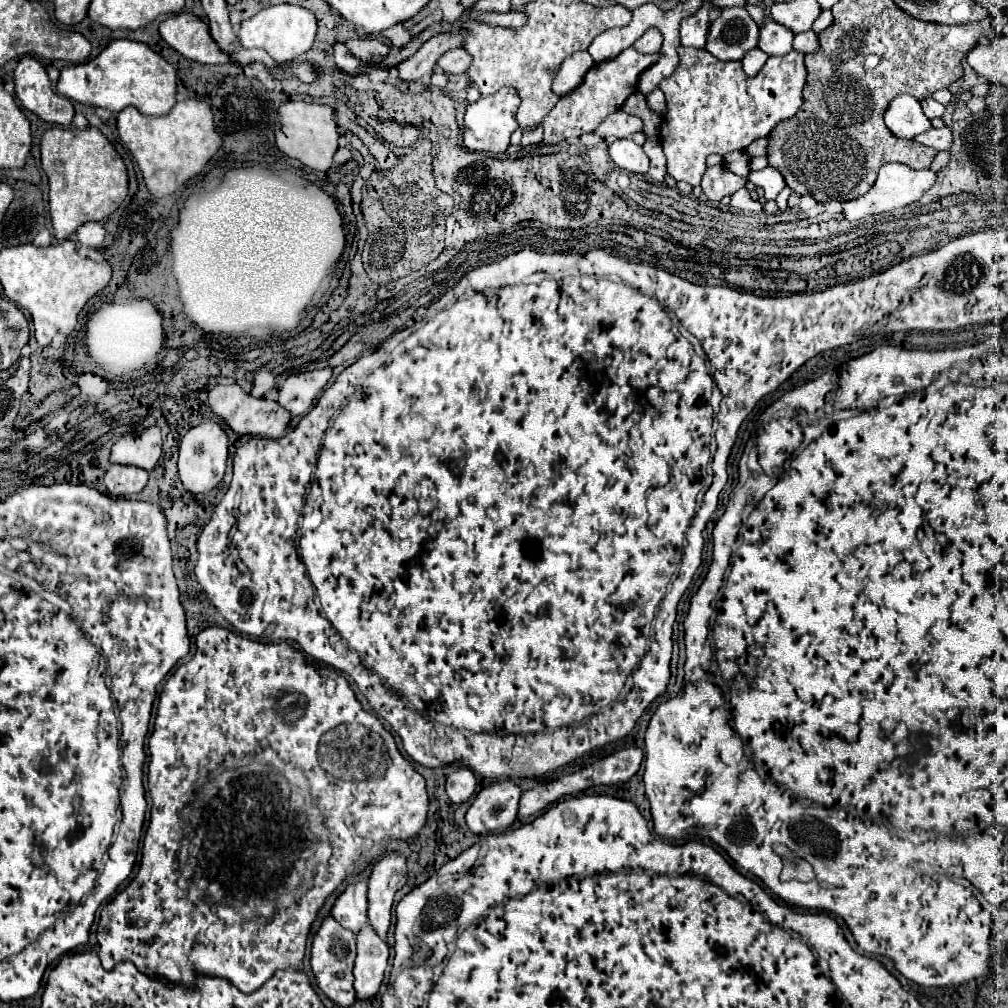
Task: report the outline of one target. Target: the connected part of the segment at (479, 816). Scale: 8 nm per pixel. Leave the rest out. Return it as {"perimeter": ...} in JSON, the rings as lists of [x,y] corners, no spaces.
{"perimeter":[[[511,780],[485,786],[467,810],[467,826],[475,834],[503,832],[517,820],[521,788]]]}

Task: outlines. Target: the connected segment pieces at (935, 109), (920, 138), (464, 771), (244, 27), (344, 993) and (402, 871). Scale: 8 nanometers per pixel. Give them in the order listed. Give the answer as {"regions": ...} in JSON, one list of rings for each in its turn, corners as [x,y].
{"regions":[[[[927,98],[927,100],[921,100],[921,110],[923,114],[931,120],[931,118],[941,118],[945,114],[945,106],[935,102],[933,98]]],[[[943,126],[943,128],[931,128],[931,130],[923,132],[923,134],[917,134],[913,140],[919,142],[919,144],[923,144],[923,146],[935,148],[935,150],[939,152],[939,150],[947,150],[947,148],[949,148],[949,144],[951,144],[951,134],[949,134],[949,130]]],[[[459,768],[455,772],[451,772],[447,776],[447,784],[445,784],[445,790],[447,790],[447,796],[451,798],[451,802],[467,802],[471,798],[471,794],[475,792],[475,776],[469,768]]],[[[277,4],[277,6],[263,8],[249,20],[241,22],[237,38],[243,48],[261,48],[277,62],[287,64],[299,58],[301,54],[305,54],[313,46],[315,32],[317,32],[317,20],[309,10],[295,4]]],[[[325,916],[319,930],[313,934],[311,948],[311,968],[317,978],[319,988],[327,998],[331,998],[339,1006],[351,1006],[355,1000],[353,988],[353,960],[355,960],[355,936],[351,930],[343,928],[331,916]]],[[[387,852],[373,864],[367,892],[369,896],[367,918],[383,940],[391,924],[393,896],[405,882],[407,882],[407,864],[403,854]]]]}

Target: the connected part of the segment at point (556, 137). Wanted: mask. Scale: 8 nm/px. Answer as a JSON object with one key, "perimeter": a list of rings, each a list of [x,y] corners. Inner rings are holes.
{"perimeter":[[[627,48],[617,58],[601,62],[601,64],[595,64],[585,74],[583,82],[573,92],[561,96],[559,102],[557,102],[557,106],[549,114],[549,118],[545,118],[543,140],[547,144],[557,144],[561,140],[581,136],[585,132],[595,132],[595,128],[609,114],[617,112],[621,108],[621,104],[637,90],[637,80],[641,76],[641,72],[647,70],[657,60],[659,60],[659,52],[657,54],[641,54],[635,48]]]}

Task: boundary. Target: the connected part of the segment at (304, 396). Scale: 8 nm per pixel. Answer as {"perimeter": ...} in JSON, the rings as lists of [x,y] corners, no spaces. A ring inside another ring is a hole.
{"perimeter":[[[323,368],[289,376],[279,390],[279,404],[287,408],[293,416],[307,414],[315,396],[327,386],[331,372],[331,368]]]}

